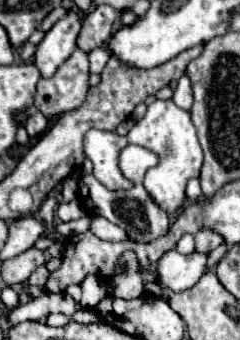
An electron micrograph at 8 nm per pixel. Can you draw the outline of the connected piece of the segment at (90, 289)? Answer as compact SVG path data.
M87 275L81 283L81 289L83 289L83 297L81 297L83 309L95 307L95 303L99 303L99 299L103 299L103 295L109 295L107 285L101 279L97 279L95 275Z

